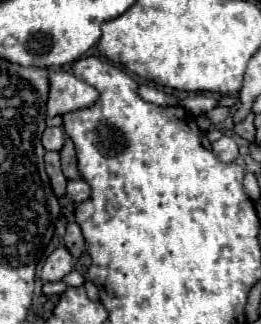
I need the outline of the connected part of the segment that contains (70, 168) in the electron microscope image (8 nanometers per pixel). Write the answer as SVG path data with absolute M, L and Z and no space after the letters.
M66 138L62 150L60 150L60 158L62 158L62 172L68 180L76 180L80 178L78 168L76 168L76 154L74 154L74 144L70 138Z

